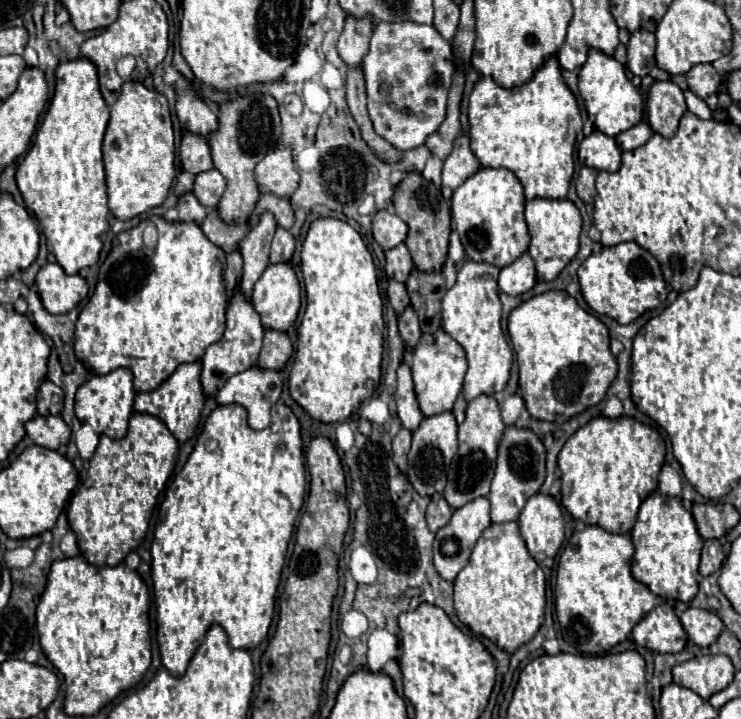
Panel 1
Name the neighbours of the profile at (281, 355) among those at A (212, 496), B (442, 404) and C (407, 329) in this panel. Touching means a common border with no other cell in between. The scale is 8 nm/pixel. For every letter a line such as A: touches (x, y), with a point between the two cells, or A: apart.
A: apart
B: apart
C: apart

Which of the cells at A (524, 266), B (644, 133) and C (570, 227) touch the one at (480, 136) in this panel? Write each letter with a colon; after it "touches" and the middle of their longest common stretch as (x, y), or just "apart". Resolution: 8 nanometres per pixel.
A: apart
B: apart
C: touches (545, 198)

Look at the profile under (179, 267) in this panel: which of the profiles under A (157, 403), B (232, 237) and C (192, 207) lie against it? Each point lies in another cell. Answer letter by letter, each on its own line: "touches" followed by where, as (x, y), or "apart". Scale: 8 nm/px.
A: touches (168, 376)
B: touches (211, 241)
C: touches (190, 221)

